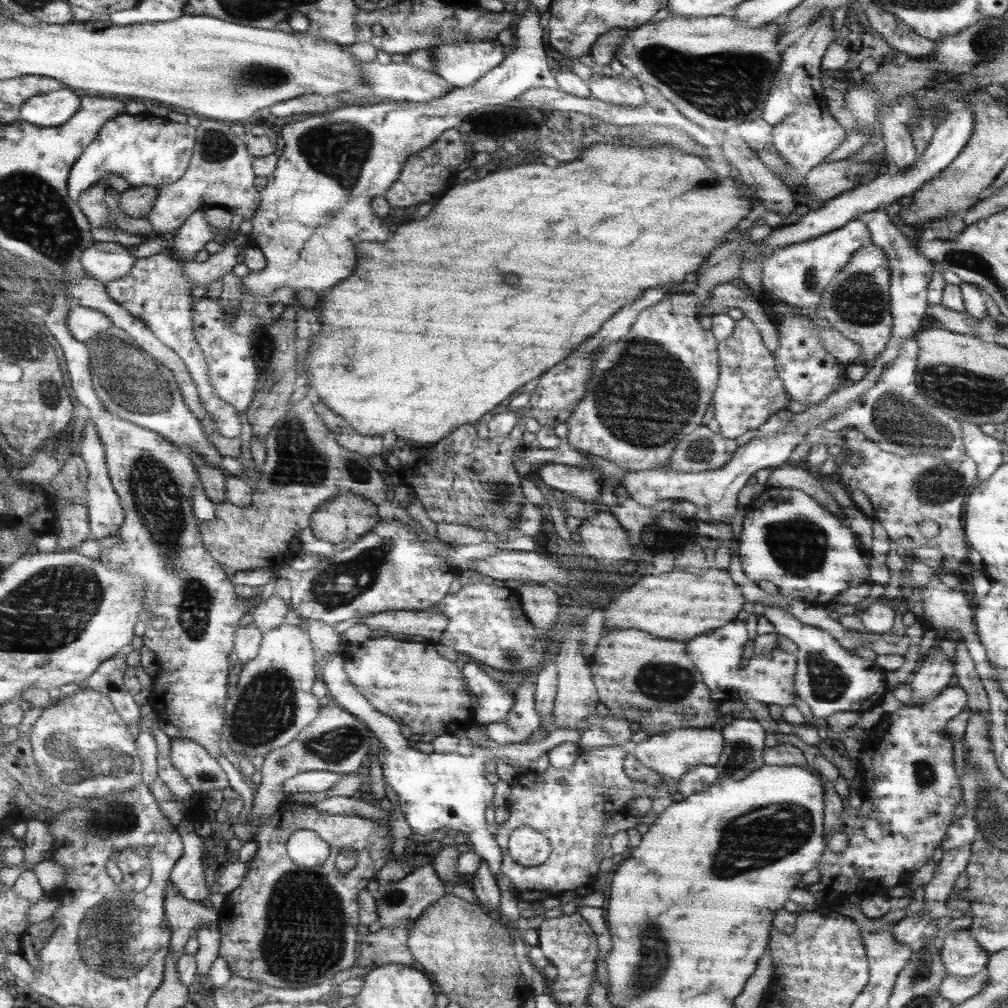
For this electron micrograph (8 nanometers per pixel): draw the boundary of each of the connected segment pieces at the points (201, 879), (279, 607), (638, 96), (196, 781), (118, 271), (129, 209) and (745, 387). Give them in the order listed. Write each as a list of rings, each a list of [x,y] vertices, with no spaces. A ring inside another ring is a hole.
[[[183,854],[173,870],[170,881],[180,895],[191,901],[207,903],[208,897],[213,893],[213,889],[209,889],[207,883],[205,864],[199,856]]]
[[[273,593],[251,610],[252,625],[257,626],[263,633],[271,632],[273,628],[279,628],[285,623],[287,614],[289,614],[289,604],[281,596],[275,596]]]
[[[594,69],[587,81],[589,97],[615,106],[639,106],[647,99],[635,78],[627,79],[621,74],[604,76]]]
[[[181,737],[173,738],[171,760],[191,783],[194,792],[224,790],[229,787],[227,774],[214,756],[198,742]]]
[[[97,241],[83,251],[82,262],[87,274],[107,284],[126,277],[138,264],[138,258],[130,254],[127,246]]]
[[[159,187],[129,188],[118,197],[118,208],[129,218],[147,217],[159,197]]]
[[[742,317],[734,321],[734,328],[727,338],[721,343],[716,344],[716,354],[718,359],[718,380],[715,391],[711,398],[711,406],[715,413],[715,420],[719,425],[719,434],[723,438],[733,439],[745,431],[756,429],[765,420],[779,410],[787,410],[788,395],[783,391],[783,384],[778,380],[774,370],[772,353],[763,347],[761,338],[754,328],[753,322],[748,318]]]

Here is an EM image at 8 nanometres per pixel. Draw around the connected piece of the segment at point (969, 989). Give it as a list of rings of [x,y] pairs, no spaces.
[[[983,967],[975,975],[965,978],[946,974],[941,978],[937,991],[943,999],[953,1005],[958,1005],[979,994],[985,988],[985,984],[987,984],[987,969]]]

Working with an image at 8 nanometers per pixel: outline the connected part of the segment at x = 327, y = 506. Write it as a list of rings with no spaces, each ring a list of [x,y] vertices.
[[[353,492],[340,493],[330,501],[323,503],[313,513],[310,527],[318,539],[333,544],[338,542],[342,545],[348,545],[359,542],[365,534],[370,533],[382,520],[380,507],[375,502],[371,502],[371,499],[365,498],[361,494],[353,494]]]

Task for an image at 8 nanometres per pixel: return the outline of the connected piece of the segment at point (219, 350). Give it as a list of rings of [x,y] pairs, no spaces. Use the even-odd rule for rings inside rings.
[[[233,273],[223,278],[223,290],[218,298],[206,297],[205,286],[193,288],[194,326],[199,347],[203,350],[210,367],[210,380],[218,397],[231,404],[240,413],[246,413],[258,393],[258,368],[253,358],[252,345],[254,331],[266,326],[269,321],[277,321],[283,310],[293,305],[297,291],[291,287],[275,290],[269,296],[253,296],[245,292],[243,278]]]

